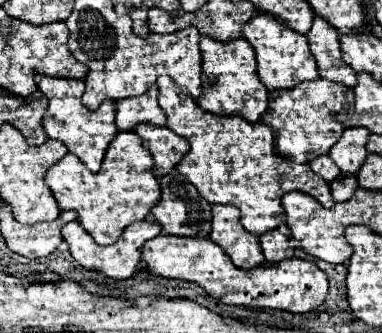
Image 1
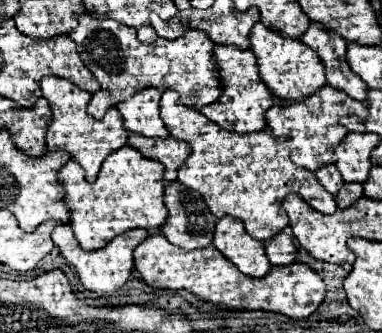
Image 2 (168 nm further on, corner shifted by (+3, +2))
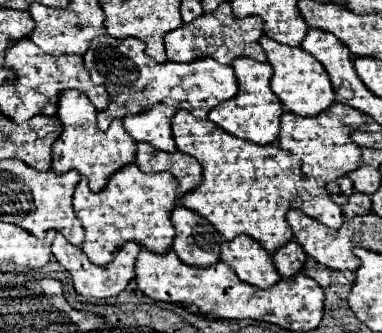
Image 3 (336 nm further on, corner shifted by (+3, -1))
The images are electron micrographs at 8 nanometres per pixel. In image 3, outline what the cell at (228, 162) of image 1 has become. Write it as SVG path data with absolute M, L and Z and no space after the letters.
M186 109L172 117L172 133L178 151L196 157L202 165L202 183L194 191L184 193L178 199L180 205L204 215L228 241L244 233L256 239L268 253L274 253L292 239L290 225L284 219L292 207L332 229L344 223L342 209L326 195L326 189L302 175L300 159L278 145L256 145L238 139L208 119L196 119Z

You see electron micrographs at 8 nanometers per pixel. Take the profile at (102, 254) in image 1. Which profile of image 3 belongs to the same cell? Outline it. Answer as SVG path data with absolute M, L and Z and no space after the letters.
M56 233L54 237L54 243L52 243L52 253L54 257L58 259L58 263L70 271L72 275L72 283L74 283L74 289L84 295L84 297L96 297L96 299L102 299L102 297L116 297L118 293L122 293L128 285L128 281L134 277L134 263L136 263L136 255L140 251L140 245L136 241L128 241L120 251L118 255L114 257L114 261L110 265L94 265L88 261L88 257L82 253L80 247L74 247L72 243L66 241L66 237L62 233Z

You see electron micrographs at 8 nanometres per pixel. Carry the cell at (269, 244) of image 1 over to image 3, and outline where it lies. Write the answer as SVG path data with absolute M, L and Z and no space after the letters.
M290 241L290 243L286 243L284 247L276 249L274 255L272 255L274 267L278 269L278 273L280 273L282 277L292 277L292 275L296 275L296 273L304 267L306 259L308 259L308 255L306 255L306 253L302 251L302 247L298 247L298 243L294 243L294 241Z

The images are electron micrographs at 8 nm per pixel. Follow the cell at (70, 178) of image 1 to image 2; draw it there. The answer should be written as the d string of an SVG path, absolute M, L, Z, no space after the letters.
M124 146L112 152L96 178L94 184L88 184L82 176L78 162L70 160L58 174L60 182L66 188L66 204L72 212L72 232L78 238L80 246L88 252L104 248L112 238L124 234L132 228L144 228L148 232L160 230L168 218L164 206L164 170L156 160L144 158L130 146Z

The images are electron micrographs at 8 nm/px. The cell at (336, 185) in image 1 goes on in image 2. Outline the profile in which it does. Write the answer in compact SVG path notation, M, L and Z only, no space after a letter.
M344 184L340 188L340 192L336 194L336 202L338 202L338 208L344 210L344 208L350 208L350 204L354 204L358 198L364 196L364 186L362 184Z

